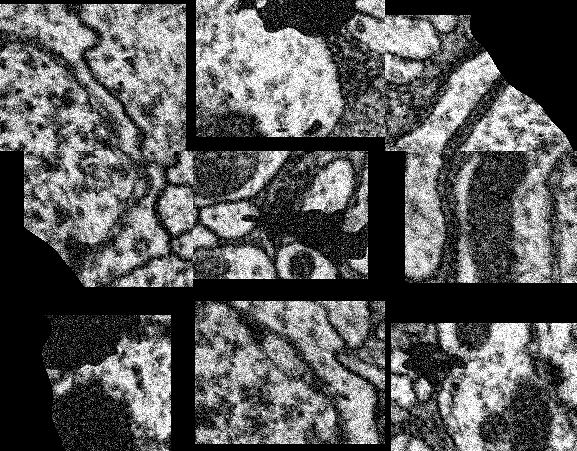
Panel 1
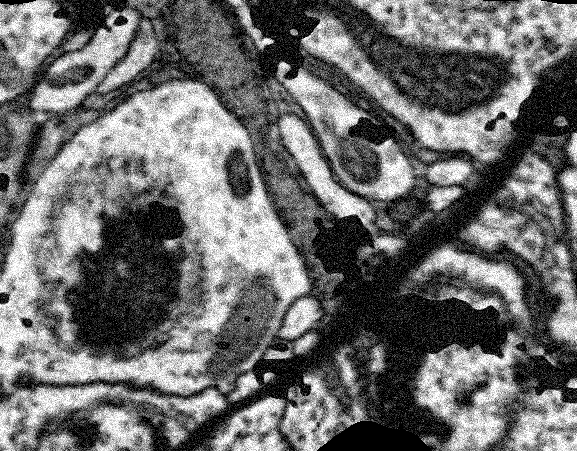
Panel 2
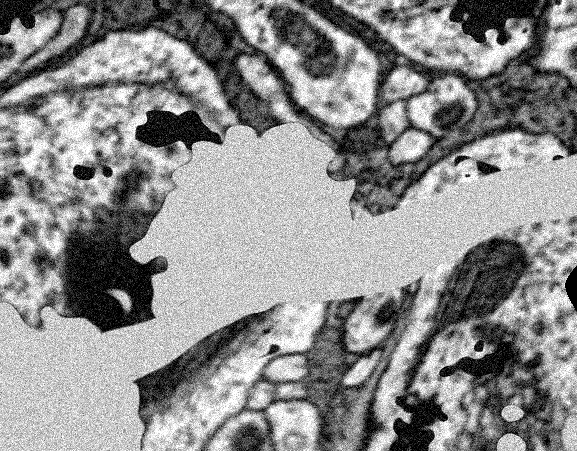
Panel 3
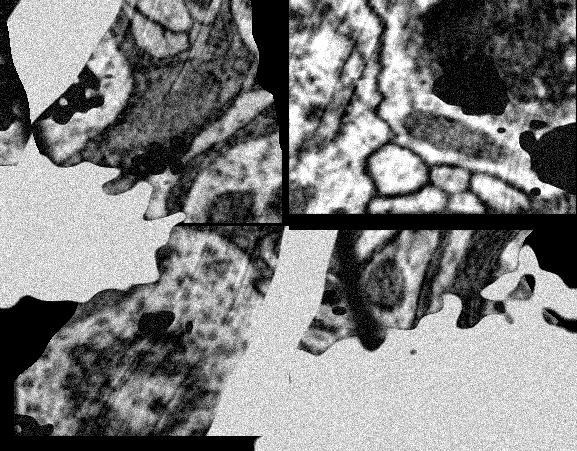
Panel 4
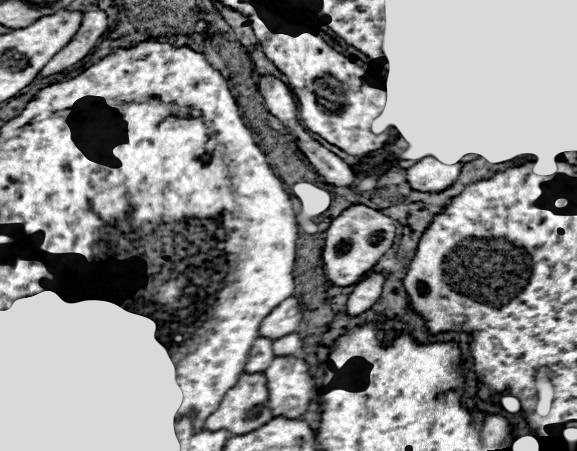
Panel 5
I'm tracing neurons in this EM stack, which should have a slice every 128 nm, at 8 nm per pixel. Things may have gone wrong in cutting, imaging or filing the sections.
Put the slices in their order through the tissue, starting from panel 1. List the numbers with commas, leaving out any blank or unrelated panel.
1, 2, 4, 5, 3

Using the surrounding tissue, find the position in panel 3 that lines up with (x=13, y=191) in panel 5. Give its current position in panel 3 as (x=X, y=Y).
(x=0, y=167)

